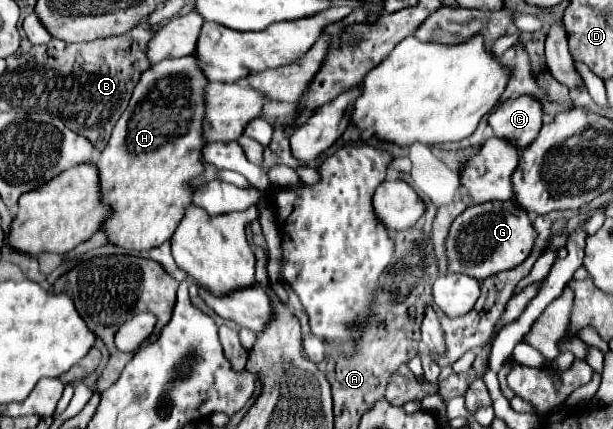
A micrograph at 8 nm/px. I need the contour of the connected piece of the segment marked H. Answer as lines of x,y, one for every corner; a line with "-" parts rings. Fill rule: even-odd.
193,56
185,58
169,58
149,66
147,72
141,74
139,84
133,90
127,110
117,120
109,144
101,152
95,162
99,170
99,190
101,202
109,206
111,214
103,222
103,232
107,234
109,244
125,248
129,252
145,252
161,246
171,238
179,220
183,218
183,210
191,204
191,180
203,172
201,164
201,120
203,120
203,96
205,96
207,78
197,68

